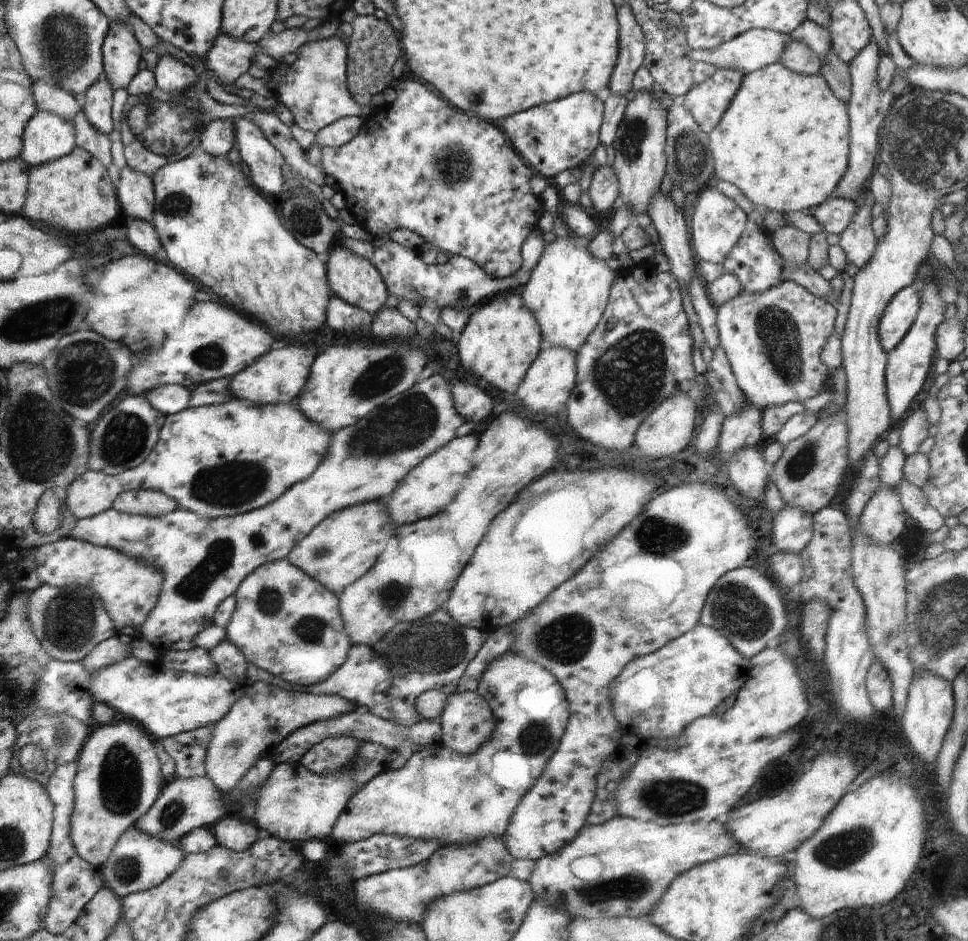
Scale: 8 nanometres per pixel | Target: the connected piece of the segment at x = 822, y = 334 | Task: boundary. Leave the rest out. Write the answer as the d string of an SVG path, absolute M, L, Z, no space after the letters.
M783 280L778 286L768 288L768 290L764 290L764 292L748 292L742 290L740 294L736 294L732 300L728 300L726 304L719 306L716 317L719 344L722 344L722 350L724 350L726 356L728 356L728 362L730 362L732 372L734 373L734 376L736 376L738 386L740 386L740 390L742 390L745 400L748 400L748 402L756 406L756 408L763 410L768 408L768 406L780 406L780 404L786 404L786 402L802 403L802 400L812 398L812 396L816 396L826 390L827 387L831 385L831 372L824 366L824 364L822 364L822 360L820 360L820 352L822 352L822 348L824 348L828 336L834 333L836 315L837 310L834 308L833 304L814 296L814 294L807 291L803 286L788 280Z

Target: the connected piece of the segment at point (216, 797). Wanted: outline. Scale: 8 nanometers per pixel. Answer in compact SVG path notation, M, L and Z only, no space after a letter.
M208 776L176 778L164 785L157 802L153 804L148 814L138 820L134 827L149 833L150 836L157 837L158 840L178 843L183 836L195 828L210 828L224 818L227 815L224 802L223 793L210 782Z

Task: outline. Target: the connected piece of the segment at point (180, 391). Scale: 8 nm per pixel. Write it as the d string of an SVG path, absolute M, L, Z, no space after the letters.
M162 384L144 394L158 412L169 415L189 406L191 392L184 386Z

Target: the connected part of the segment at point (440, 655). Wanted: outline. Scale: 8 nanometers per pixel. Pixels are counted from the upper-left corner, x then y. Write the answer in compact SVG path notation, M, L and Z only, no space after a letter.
M439 608L425 619L416 622L396 624L378 644L367 646L352 645L344 664L330 674L326 680L305 688L318 695L338 695L352 702L355 708L366 710L384 720L394 721L402 726L411 727L422 720L415 707L415 700L423 692L439 690L449 695L457 690L458 682L470 661L476 656L485 641L485 634L478 628L463 627L445 611Z

